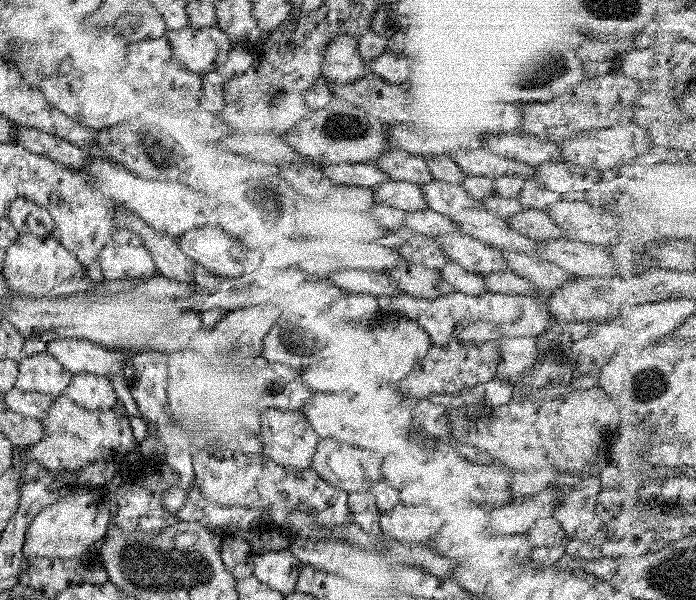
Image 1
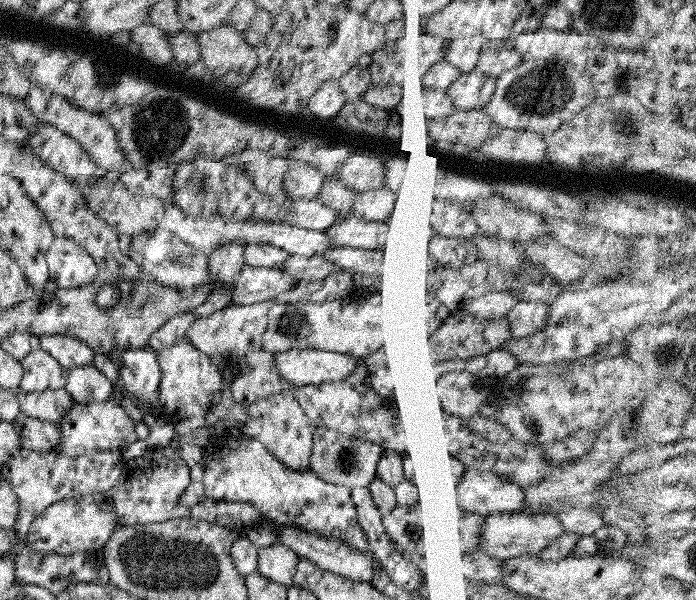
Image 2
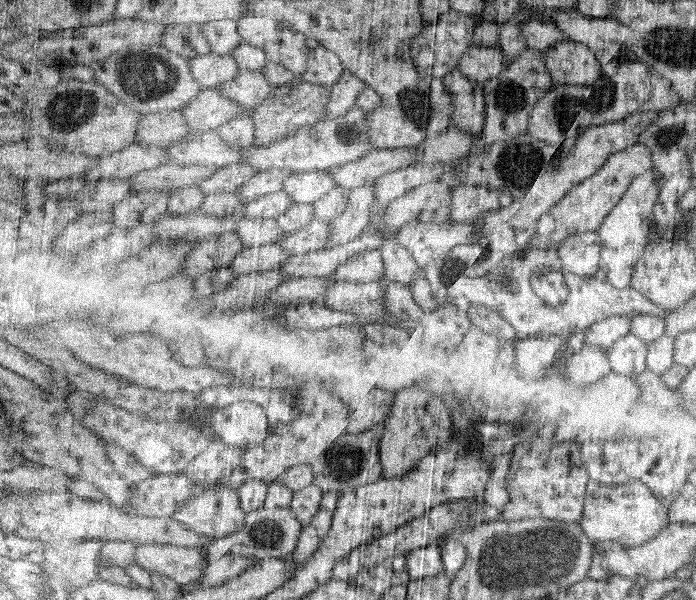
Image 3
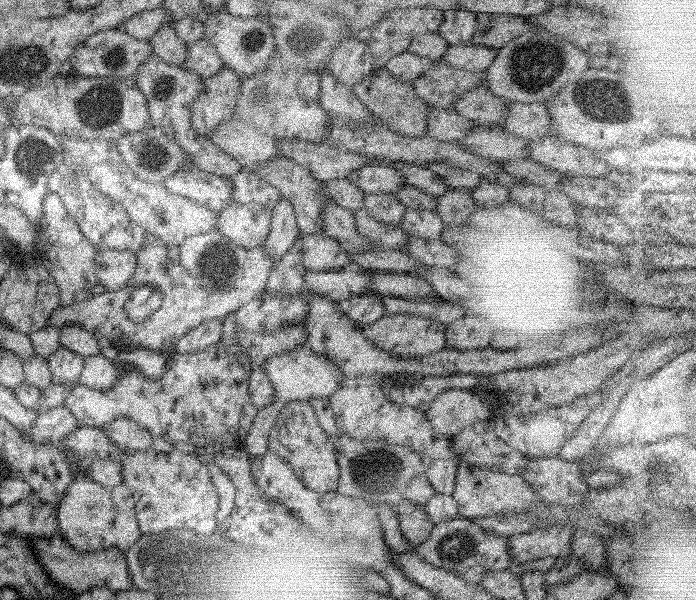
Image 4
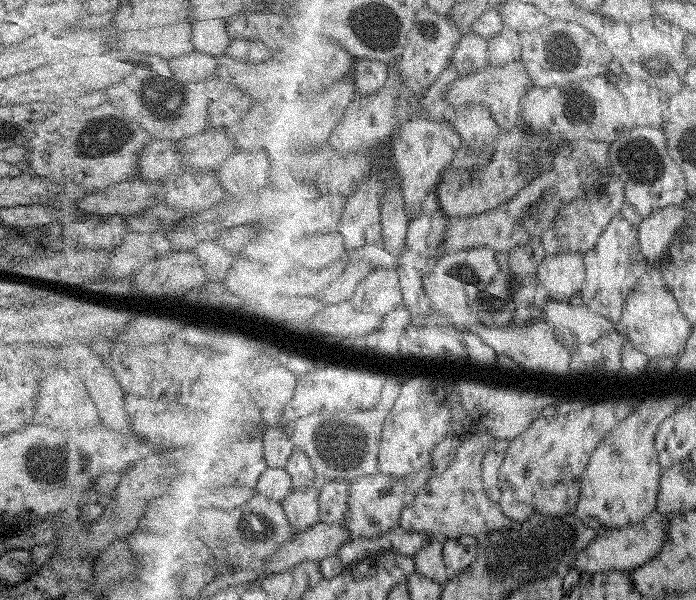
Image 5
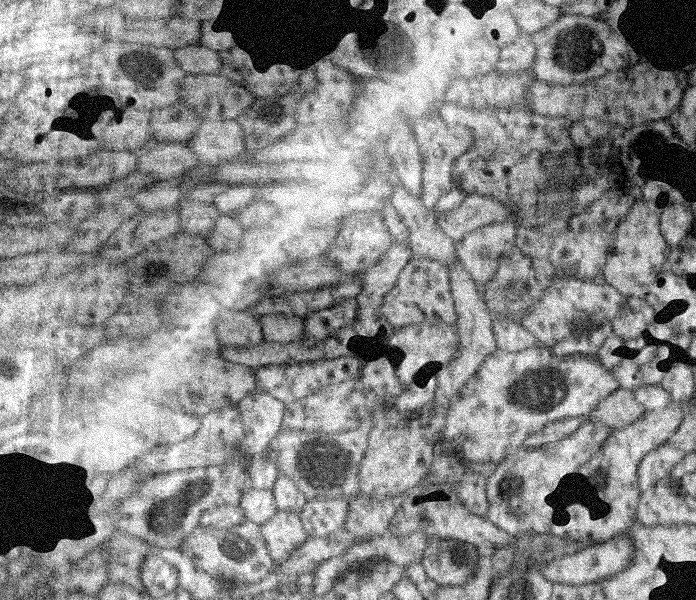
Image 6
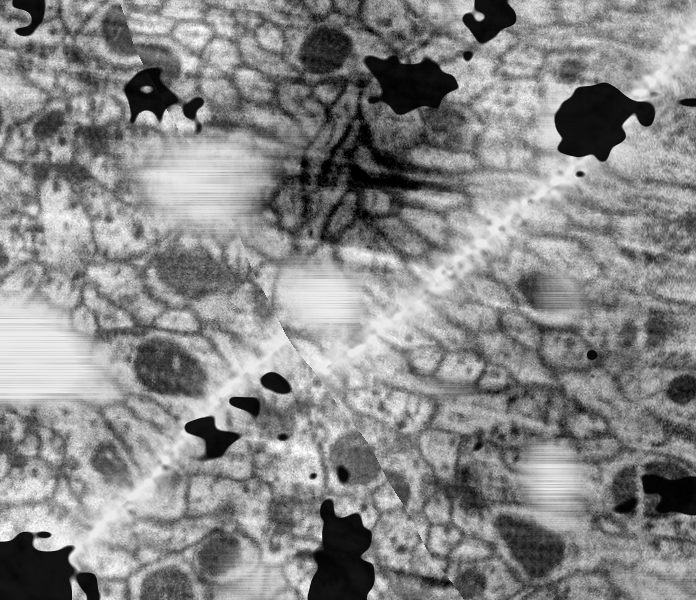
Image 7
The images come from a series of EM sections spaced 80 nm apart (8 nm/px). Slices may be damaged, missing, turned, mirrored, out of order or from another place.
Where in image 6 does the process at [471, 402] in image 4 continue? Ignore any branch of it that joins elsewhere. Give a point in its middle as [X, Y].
[264, 417]

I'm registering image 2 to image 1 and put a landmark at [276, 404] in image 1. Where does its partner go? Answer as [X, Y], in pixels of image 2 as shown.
[272, 395]

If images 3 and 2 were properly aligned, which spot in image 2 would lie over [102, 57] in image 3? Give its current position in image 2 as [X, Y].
[594, 70]

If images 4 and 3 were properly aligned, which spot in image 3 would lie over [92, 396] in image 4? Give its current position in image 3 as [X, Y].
[600, 383]

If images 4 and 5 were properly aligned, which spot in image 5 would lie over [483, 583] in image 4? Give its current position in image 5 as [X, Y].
[234, 560]

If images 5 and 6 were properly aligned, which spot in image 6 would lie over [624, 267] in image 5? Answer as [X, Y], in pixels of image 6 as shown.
[646, 255]

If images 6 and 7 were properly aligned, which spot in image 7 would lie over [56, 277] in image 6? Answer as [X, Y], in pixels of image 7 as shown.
[635, 298]

